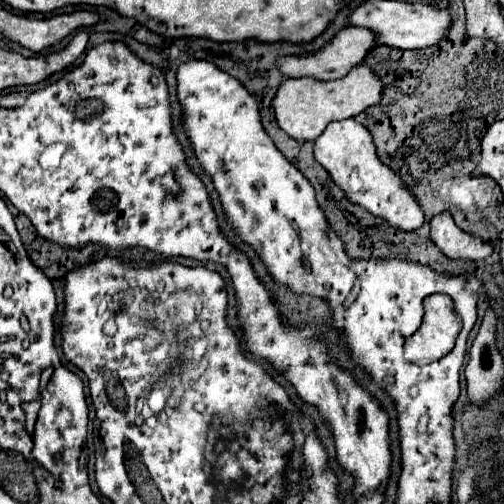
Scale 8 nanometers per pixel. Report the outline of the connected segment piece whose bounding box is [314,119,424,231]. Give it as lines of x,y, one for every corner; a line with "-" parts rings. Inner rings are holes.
354,119
330,123
316,139
314,157
328,171
332,181
344,189
348,201
360,205
362,209
368,209
368,213
374,217
384,217
384,221
388,221
392,227
408,231
420,229
424,223
424,213
408,189
402,185
402,179
378,159
372,137
364,125
356,123

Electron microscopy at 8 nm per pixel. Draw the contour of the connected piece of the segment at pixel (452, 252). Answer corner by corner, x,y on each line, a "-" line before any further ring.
445,211
430,221
430,239
450,259
484,261
492,253
492,245
458,229
452,215

